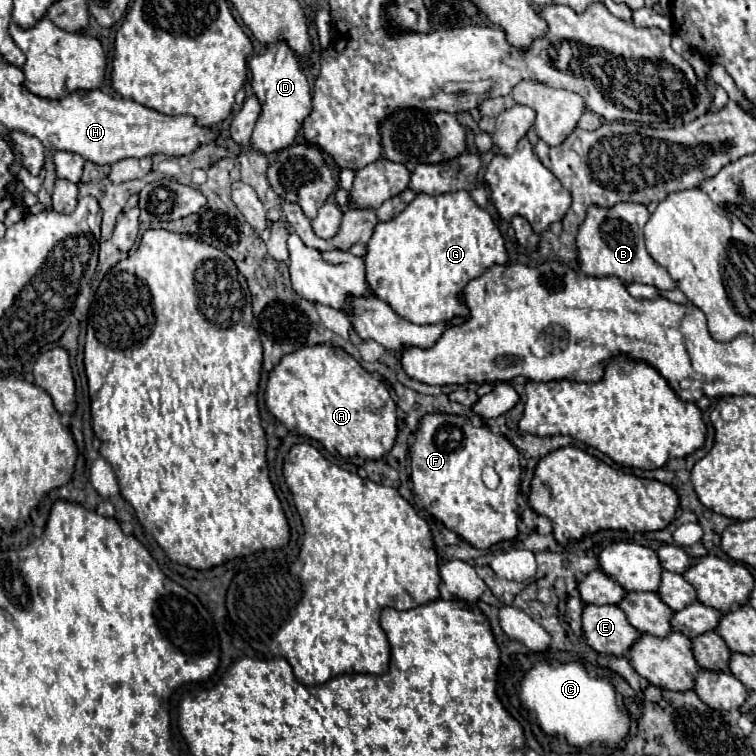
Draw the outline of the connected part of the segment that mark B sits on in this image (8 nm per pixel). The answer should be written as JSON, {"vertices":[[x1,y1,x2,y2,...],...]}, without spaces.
{"vertices":[[618,203,610,209,590,207,586,221,580,225,576,237,582,271,592,277,616,275,628,283,648,283,654,285,658,291,676,289,676,281,662,267,658,267,646,251,644,225,648,223,648,219,650,215,646,207,638,203]]}

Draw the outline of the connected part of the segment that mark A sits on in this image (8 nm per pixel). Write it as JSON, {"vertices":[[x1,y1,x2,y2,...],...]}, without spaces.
{"vertices":[[312,345,284,355,268,377,264,399,268,411,280,423,284,423,288,431,320,441,326,451,338,453,340,457,358,455,362,459,380,459,392,449,396,439,396,403,392,401,388,389,374,373,364,371,360,363,350,357,342,347]]}

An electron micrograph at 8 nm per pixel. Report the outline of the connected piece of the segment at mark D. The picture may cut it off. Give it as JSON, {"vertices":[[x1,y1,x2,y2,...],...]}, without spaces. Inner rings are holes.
{"vertices":[[284,43,270,45,264,55,254,55,248,67,252,71,252,91,262,105,262,115,256,123,250,143,260,153,270,155,294,143,302,121,312,111,312,95,298,57]]}

